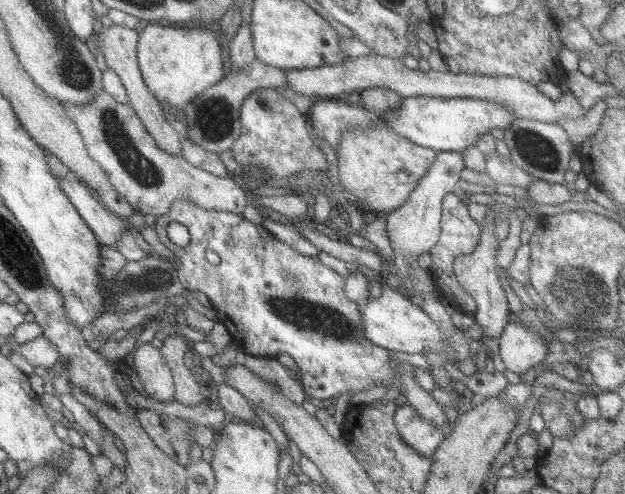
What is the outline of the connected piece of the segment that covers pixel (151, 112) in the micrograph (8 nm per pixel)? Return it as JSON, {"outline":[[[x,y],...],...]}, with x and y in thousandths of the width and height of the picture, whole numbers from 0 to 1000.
{"outline":[[[187,51],[178,55],[163,55],[152,63],[157,73],[155,99],[162,103],[162,117],[171,140],[181,140],[184,150],[189,150],[194,170],[203,192],[202,213],[214,223],[214,229],[222,237],[226,251],[234,259],[234,265],[242,273],[242,279],[250,287],[250,294],[274,316],[288,316],[290,265],[283,255],[272,253],[261,237],[261,223],[254,213],[253,202],[234,180],[232,168],[224,152],[224,142],[218,123],[218,85],[221,67],[216,59],[202,59]]]}

